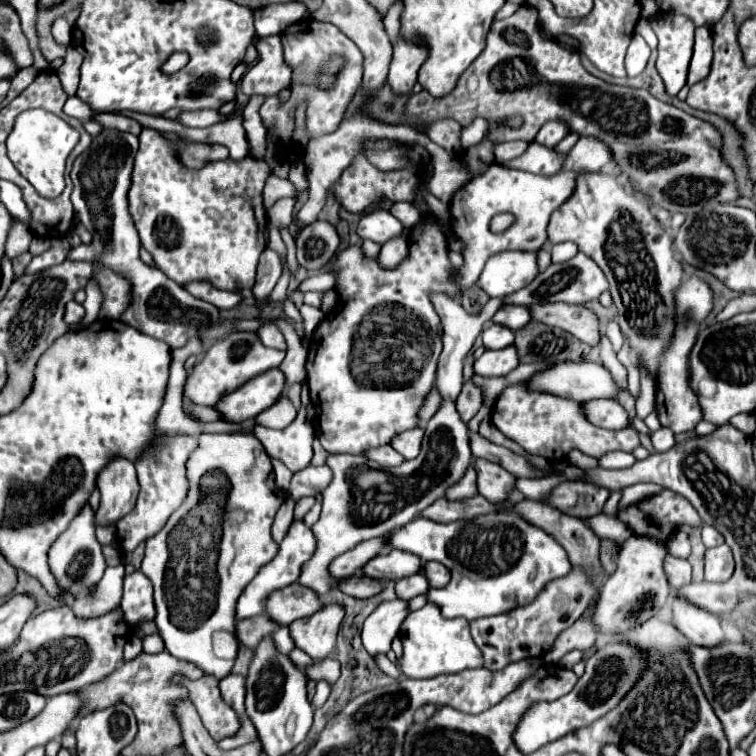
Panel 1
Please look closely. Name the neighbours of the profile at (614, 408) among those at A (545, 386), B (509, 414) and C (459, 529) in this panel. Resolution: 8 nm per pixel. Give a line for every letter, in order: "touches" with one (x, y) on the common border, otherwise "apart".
A: touches (598, 398)
B: touches (596, 425)
C: apart

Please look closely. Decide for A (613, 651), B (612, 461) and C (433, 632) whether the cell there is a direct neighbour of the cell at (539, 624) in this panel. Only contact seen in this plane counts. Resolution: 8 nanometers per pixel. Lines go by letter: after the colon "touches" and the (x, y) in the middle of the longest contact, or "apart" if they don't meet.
A: apart
B: apart
C: touches (475, 644)

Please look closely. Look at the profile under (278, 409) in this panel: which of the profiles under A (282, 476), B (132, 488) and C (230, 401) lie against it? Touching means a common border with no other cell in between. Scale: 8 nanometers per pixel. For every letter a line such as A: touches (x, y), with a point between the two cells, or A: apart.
A: apart
B: apart
C: touches (267, 406)

